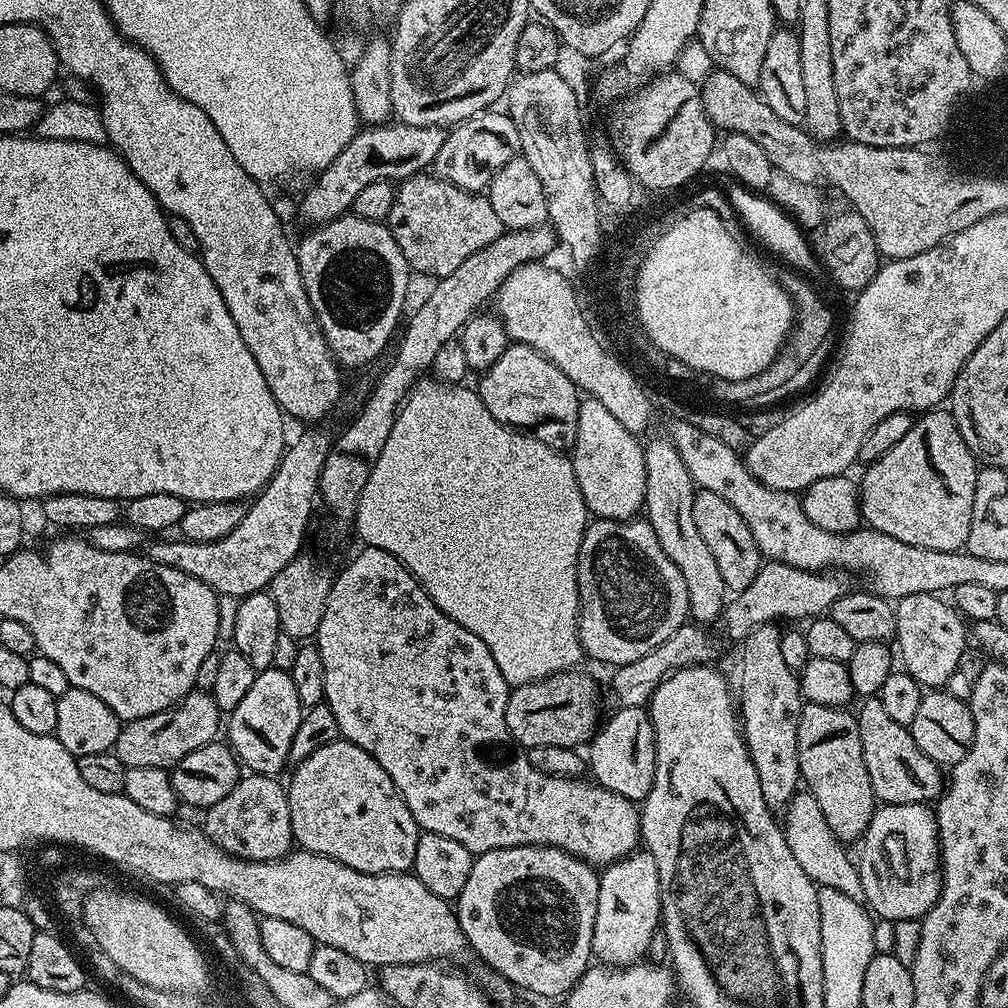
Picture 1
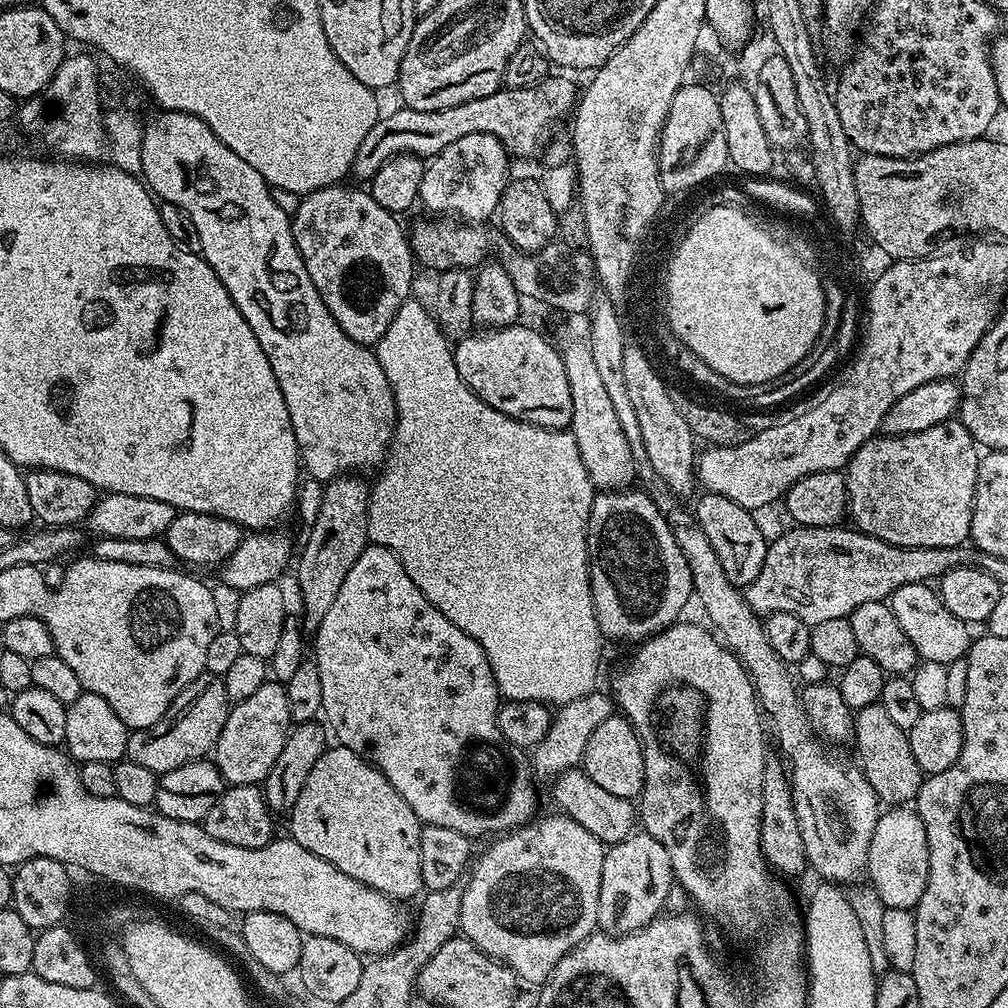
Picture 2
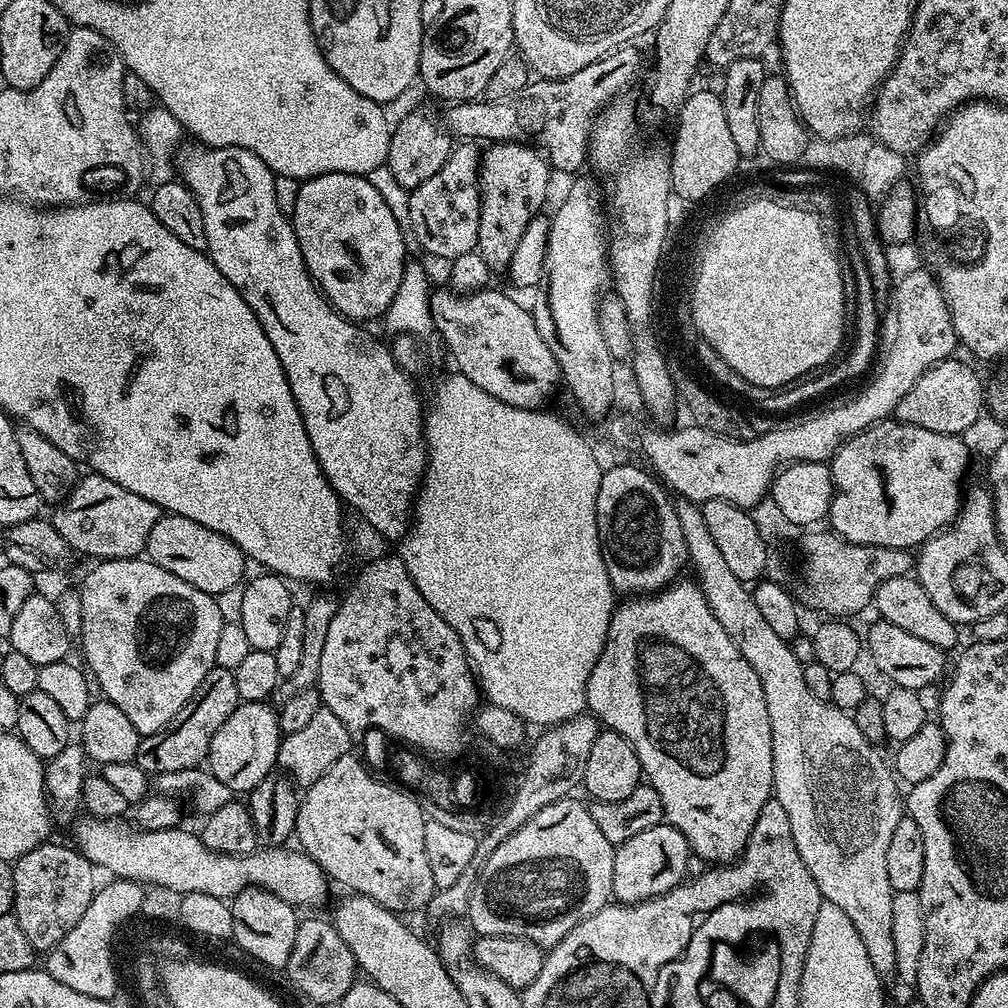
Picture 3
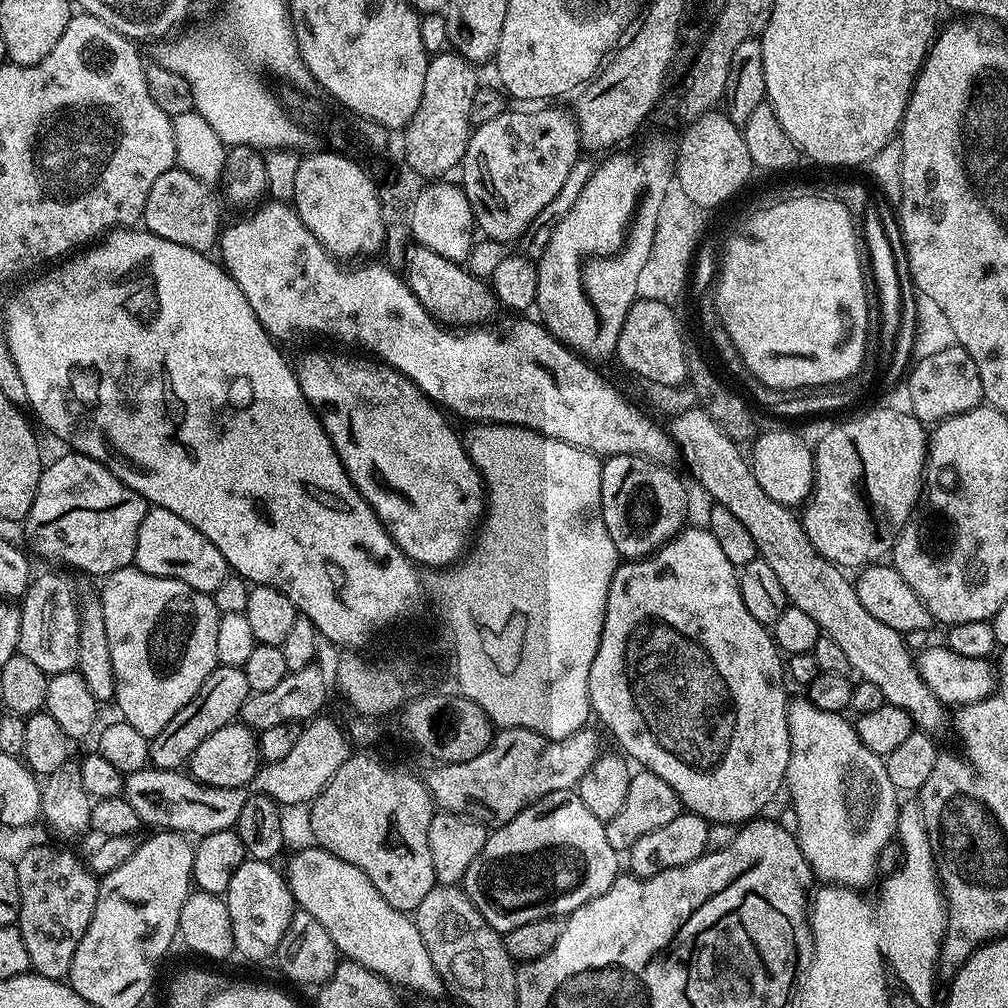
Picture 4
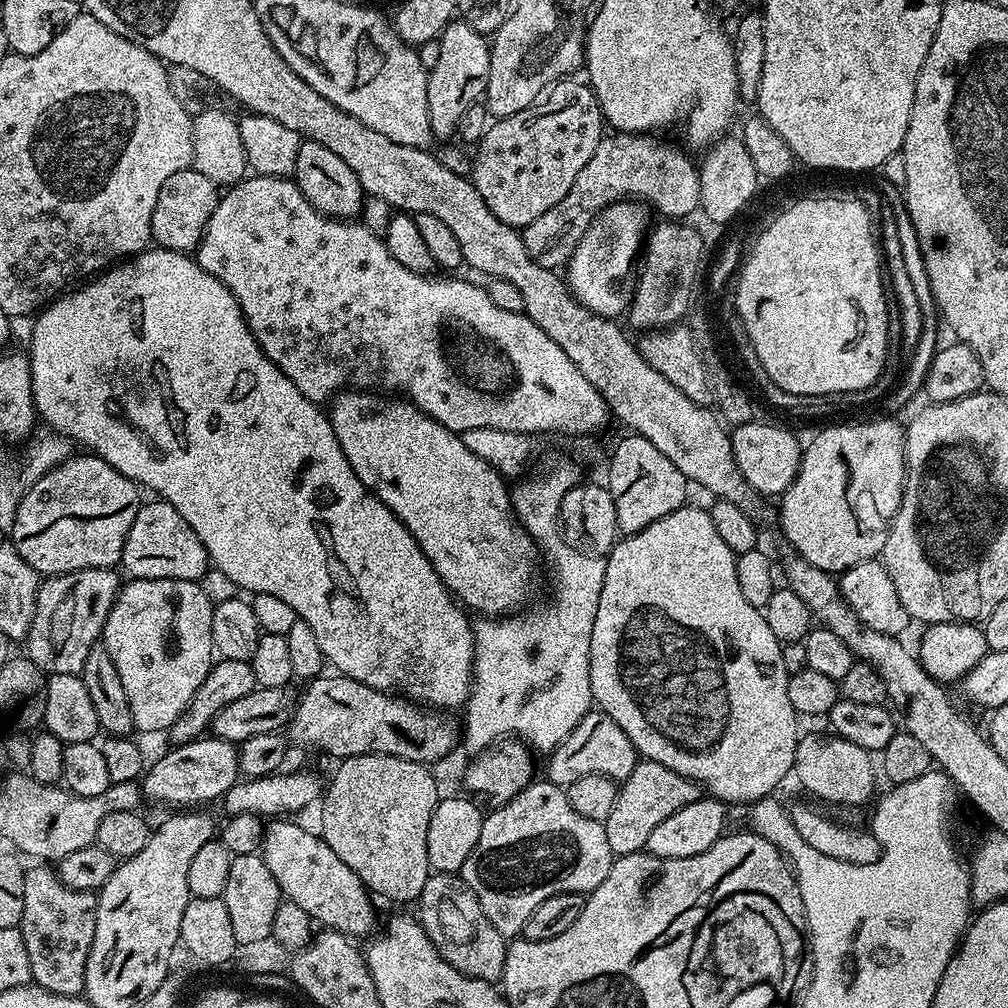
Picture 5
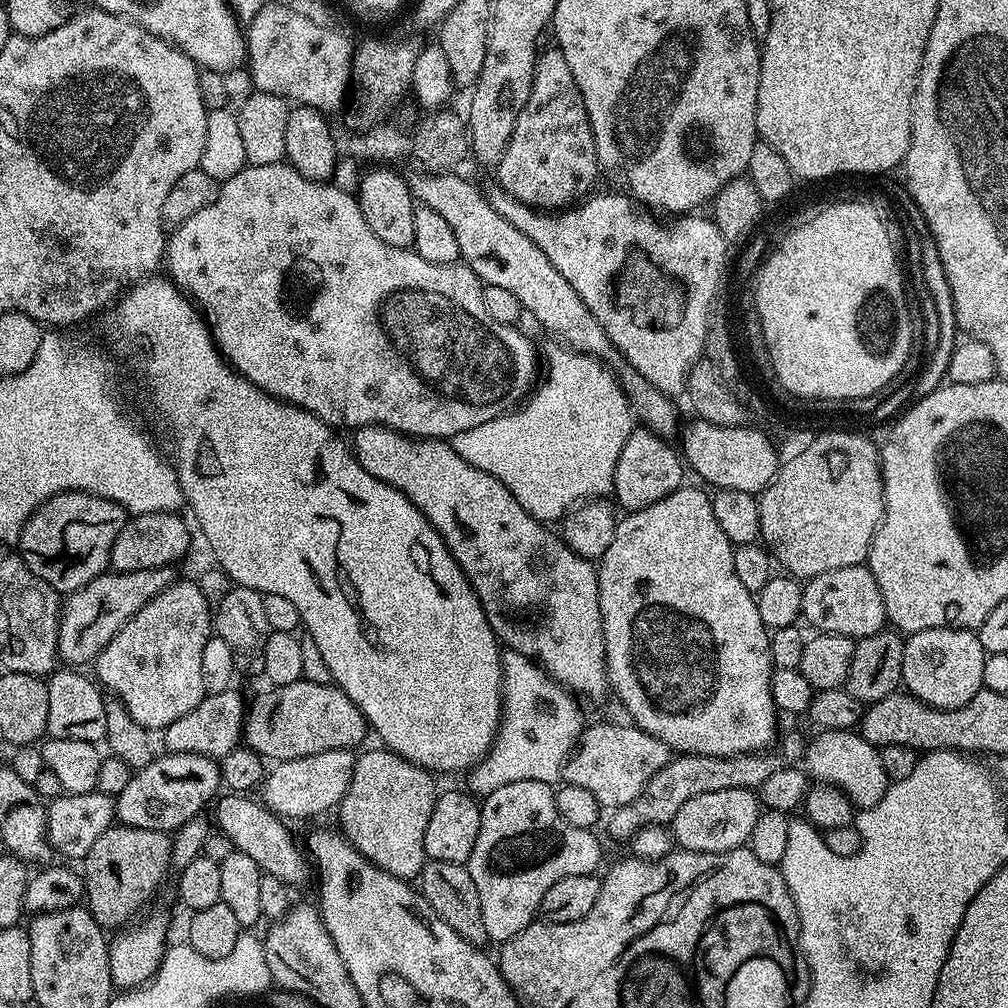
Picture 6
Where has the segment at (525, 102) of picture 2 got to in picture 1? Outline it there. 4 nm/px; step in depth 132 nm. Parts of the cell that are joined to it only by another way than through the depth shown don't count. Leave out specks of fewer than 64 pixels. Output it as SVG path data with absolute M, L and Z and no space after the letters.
M399 122L361 127L346 150L342 150L342 154L338 154L330 166L323 168L309 183L313 184L305 190L304 197L299 197L299 219L305 220L308 226L327 224L345 215L351 209L354 198L358 198L358 193L365 186L370 186L370 182L399 182L431 169L438 150L442 150L445 135L443 128L423 128Z

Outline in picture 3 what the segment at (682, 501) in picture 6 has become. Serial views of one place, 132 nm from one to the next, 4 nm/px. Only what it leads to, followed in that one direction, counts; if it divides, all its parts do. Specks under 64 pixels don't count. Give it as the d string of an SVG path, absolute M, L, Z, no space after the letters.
M673 583L655 594L640 594L635 598L625 599L628 601L613 611L608 627L608 640L604 643L598 662L588 679L586 708L591 715L602 721L605 729L622 734L634 746L640 759L641 773L646 777L647 783L651 784L654 790L658 790L658 798L662 798L664 820L674 825L686 838L691 855L701 856L706 862L728 862L744 851L746 842L754 830L758 810L762 810L762 806L774 792L770 714L766 714L766 694L762 694L762 682L758 682L754 666L750 666L750 662L742 658L730 634L726 634L726 630L722 630L722 626L714 618L699 583L680 583Z

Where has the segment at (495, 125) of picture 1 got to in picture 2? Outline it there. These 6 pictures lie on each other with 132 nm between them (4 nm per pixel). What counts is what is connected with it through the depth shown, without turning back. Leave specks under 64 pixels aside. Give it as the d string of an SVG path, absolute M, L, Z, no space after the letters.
M466 134L463 138L458 138L458 142L450 142L446 150L442 150L425 163L419 203L425 204L432 214L447 214L464 222L487 221L487 216L497 215L504 185L510 179L508 160L510 161L510 153L505 150L502 141L494 138L494 134Z

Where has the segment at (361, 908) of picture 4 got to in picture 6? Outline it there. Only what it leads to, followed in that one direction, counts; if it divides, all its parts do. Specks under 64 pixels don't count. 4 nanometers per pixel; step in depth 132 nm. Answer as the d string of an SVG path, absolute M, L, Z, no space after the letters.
M248 794L221 795L214 804L215 827L224 832L226 838L230 838L235 851L250 854L250 858L258 862L261 873L278 878L289 886L306 883L308 872L310 876L310 860L305 849L301 845L300 848L296 845L296 840L292 837L291 830L288 829L291 827L281 817L264 807L259 799L251 800L252 798Z

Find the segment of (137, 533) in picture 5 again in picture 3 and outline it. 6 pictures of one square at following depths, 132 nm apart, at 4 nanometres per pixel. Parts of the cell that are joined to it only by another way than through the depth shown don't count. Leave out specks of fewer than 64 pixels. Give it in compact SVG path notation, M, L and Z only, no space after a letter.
M175 514L161 515L150 530L146 545L147 559L162 566L170 574L182 578L198 590L217 594L241 583L246 557L228 537L221 532L204 528L198 522Z

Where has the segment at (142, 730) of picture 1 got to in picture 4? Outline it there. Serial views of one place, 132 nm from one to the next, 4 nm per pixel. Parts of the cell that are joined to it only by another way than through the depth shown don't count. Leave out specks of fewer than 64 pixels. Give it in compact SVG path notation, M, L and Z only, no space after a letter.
M225 664L217 666L210 678L206 678L202 690L198 690L198 694L194 694L194 698L190 698L190 702L186 702L186 706L182 706L182 710L178 710L170 722L166 722L162 734L151 737L148 745L151 767L183 769L191 761L194 750L198 750L198 746L202 746L202 742L206 742L214 730L222 730L222 726L233 723L239 717L249 695L243 668Z

